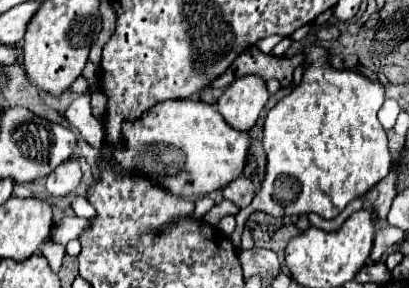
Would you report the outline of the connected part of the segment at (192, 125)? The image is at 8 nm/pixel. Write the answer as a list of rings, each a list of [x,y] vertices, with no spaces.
[[[167,100],[147,110],[137,122],[123,124],[125,150],[115,152],[117,164],[129,174],[143,172],[169,192],[199,200],[243,174],[253,138],[249,132],[231,128],[215,106],[199,100]]]

